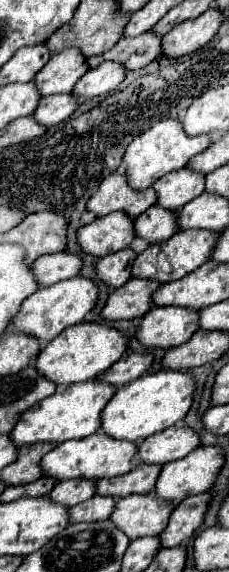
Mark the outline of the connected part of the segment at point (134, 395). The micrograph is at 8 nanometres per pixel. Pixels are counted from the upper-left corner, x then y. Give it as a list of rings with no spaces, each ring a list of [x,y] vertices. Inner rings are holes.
[[[160,370],[154,374],[140,376],[138,380],[118,388],[114,398],[106,404],[102,412],[102,432],[120,440],[142,442],[144,438],[184,420],[184,416],[192,406],[194,392],[196,392],[196,380],[188,372]]]

